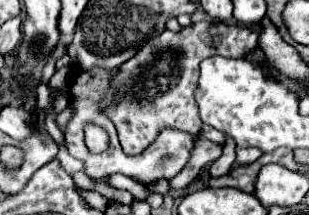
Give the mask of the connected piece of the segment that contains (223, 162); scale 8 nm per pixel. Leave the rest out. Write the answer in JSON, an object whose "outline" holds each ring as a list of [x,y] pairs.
{"outline":[[[225,135],[226,141],[224,144],[224,154],[212,164],[212,168],[210,168],[210,174],[216,178],[216,176],[224,176],[224,174],[228,174],[230,172],[230,168],[232,168],[232,164],[235,162],[236,158],[236,144],[230,136]]]}

